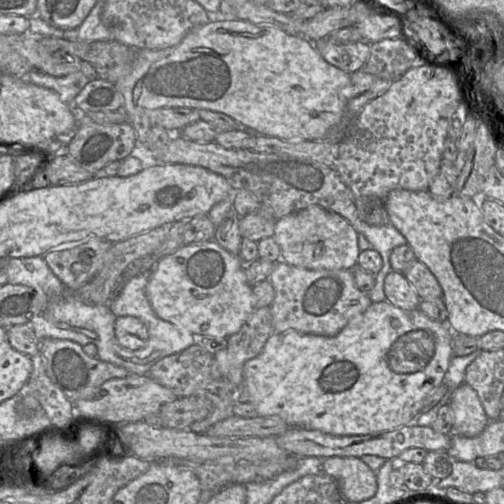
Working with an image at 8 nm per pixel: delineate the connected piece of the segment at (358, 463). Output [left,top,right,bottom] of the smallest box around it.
[322,457,377,502]

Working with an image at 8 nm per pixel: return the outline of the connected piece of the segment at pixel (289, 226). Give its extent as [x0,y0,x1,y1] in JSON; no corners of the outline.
[274,205,360,269]

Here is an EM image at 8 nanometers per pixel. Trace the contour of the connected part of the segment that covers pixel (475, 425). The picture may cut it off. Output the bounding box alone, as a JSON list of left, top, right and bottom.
[449,383,490,437]

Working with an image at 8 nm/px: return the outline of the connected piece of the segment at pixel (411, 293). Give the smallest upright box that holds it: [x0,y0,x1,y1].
[384,270,421,310]

